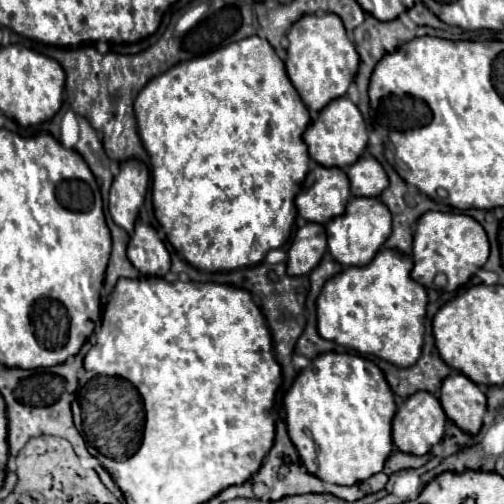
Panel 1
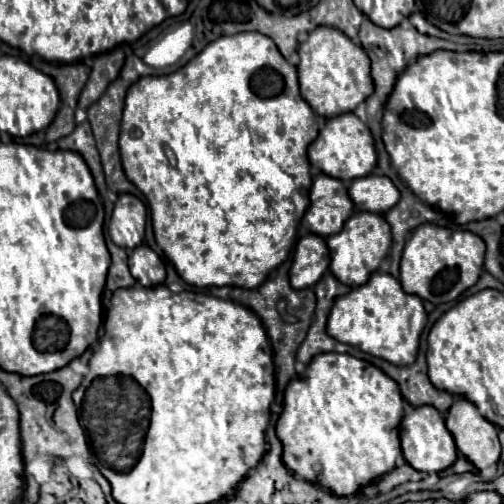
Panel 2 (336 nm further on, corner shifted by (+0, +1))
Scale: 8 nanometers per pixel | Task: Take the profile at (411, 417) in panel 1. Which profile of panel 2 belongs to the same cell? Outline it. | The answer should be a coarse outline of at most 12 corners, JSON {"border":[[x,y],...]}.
{"border":[[433,406],[403,416],[403,456],[415,470],[441,472],[455,440]]}

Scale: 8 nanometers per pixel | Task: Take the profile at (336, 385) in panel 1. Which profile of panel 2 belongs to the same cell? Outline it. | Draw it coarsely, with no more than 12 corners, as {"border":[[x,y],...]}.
{"border":[[317,354],[285,390],[283,464],[351,496],[395,468],[403,396]]}

